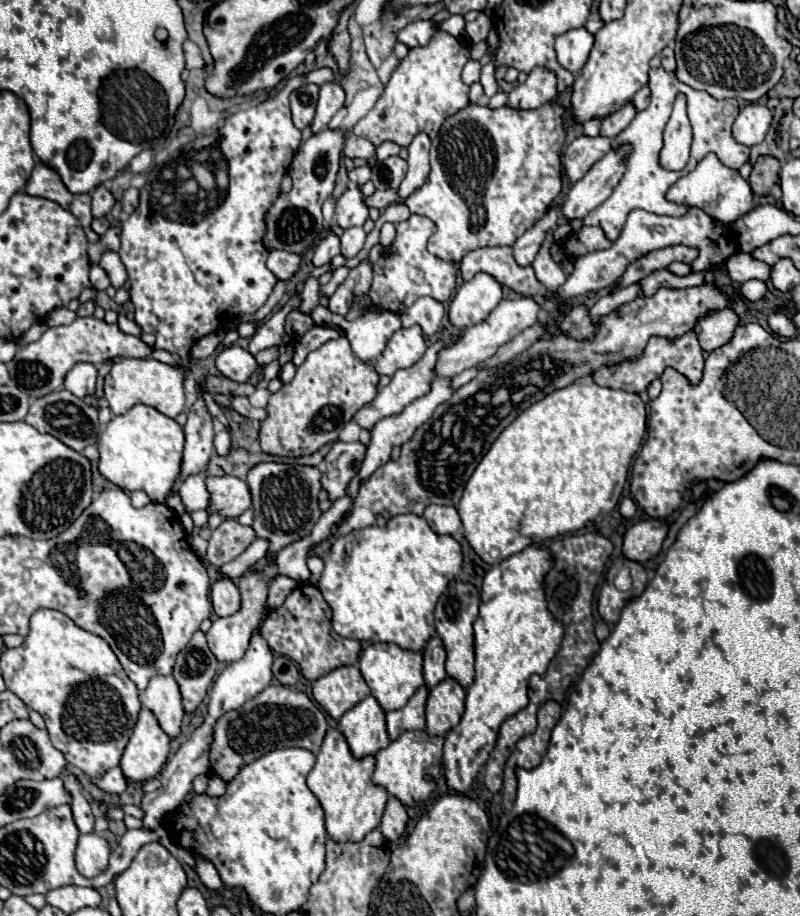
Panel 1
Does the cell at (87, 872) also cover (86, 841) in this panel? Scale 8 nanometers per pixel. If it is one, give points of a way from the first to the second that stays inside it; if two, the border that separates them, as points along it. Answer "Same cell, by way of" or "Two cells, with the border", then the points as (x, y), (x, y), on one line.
Same cell, by way of (87, 857)

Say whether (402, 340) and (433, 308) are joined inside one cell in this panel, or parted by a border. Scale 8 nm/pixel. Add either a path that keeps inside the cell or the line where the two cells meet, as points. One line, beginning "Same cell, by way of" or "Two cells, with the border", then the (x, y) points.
Two cells, with the border (402, 327), (409, 328), (415, 326), (416, 324), (419, 324), (422, 327), (423, 333), (425, 334), (425, 337), (427, 339)

